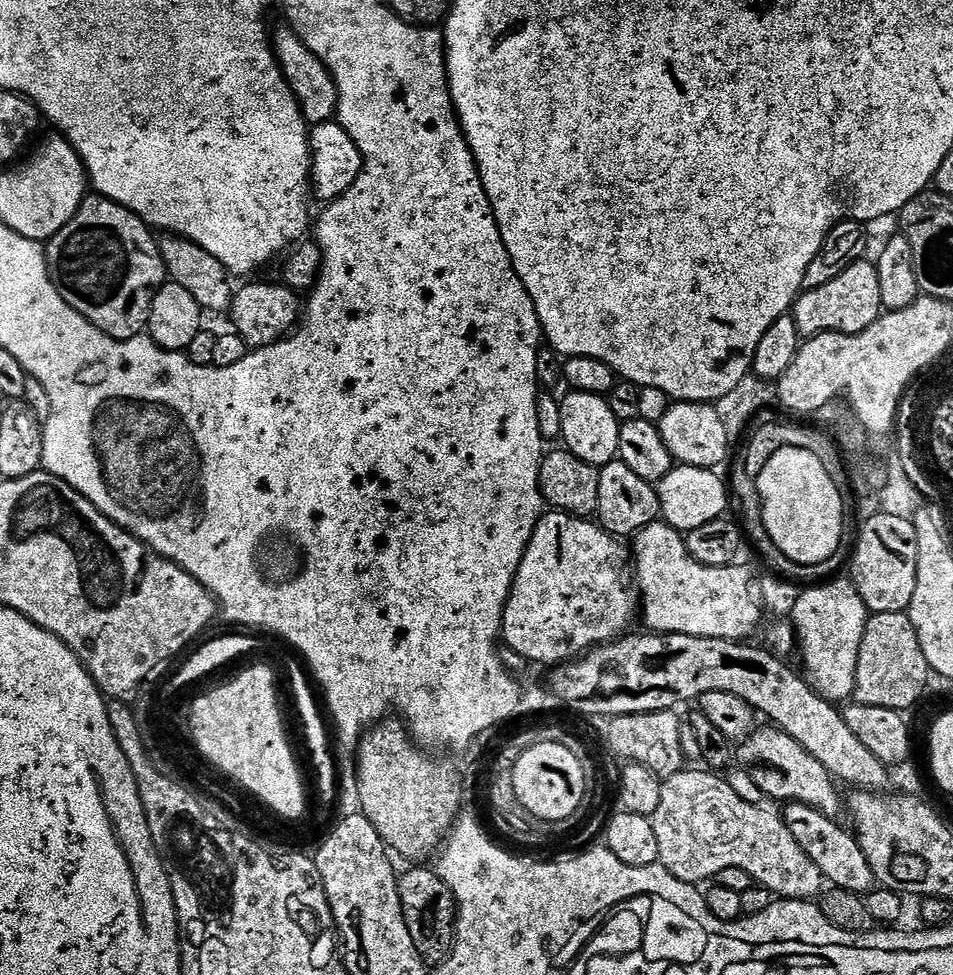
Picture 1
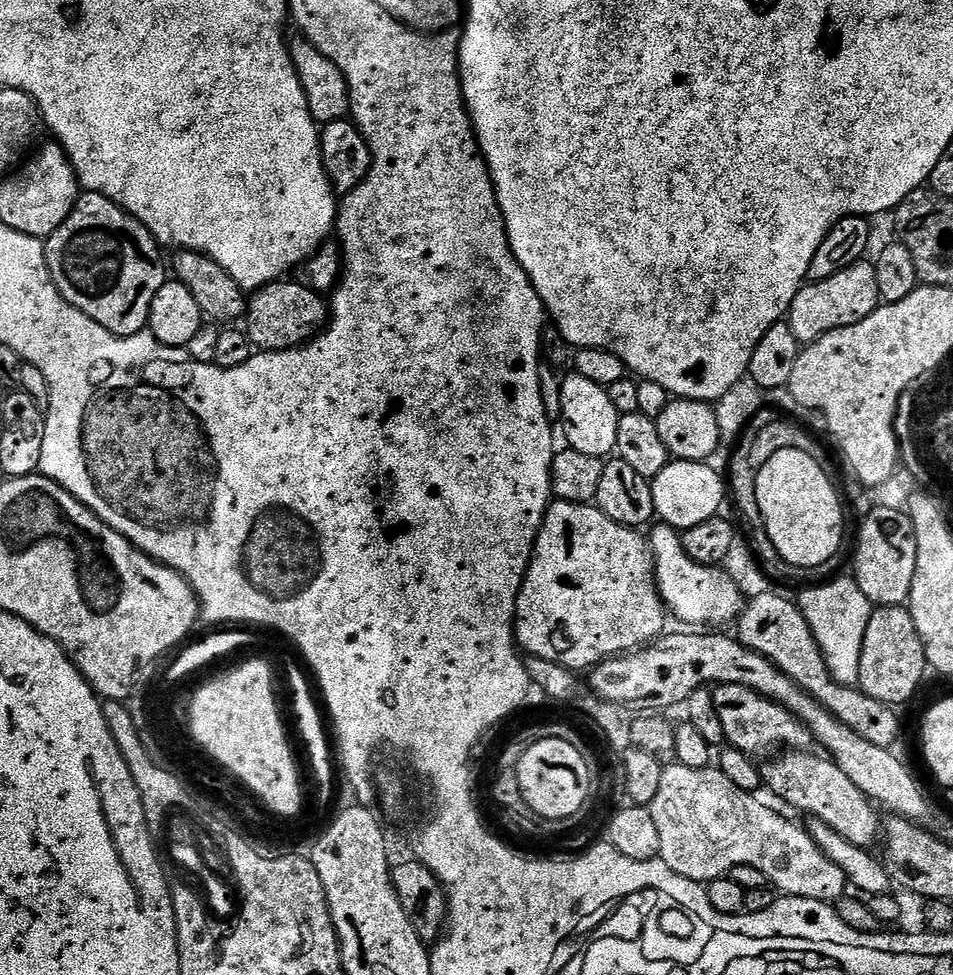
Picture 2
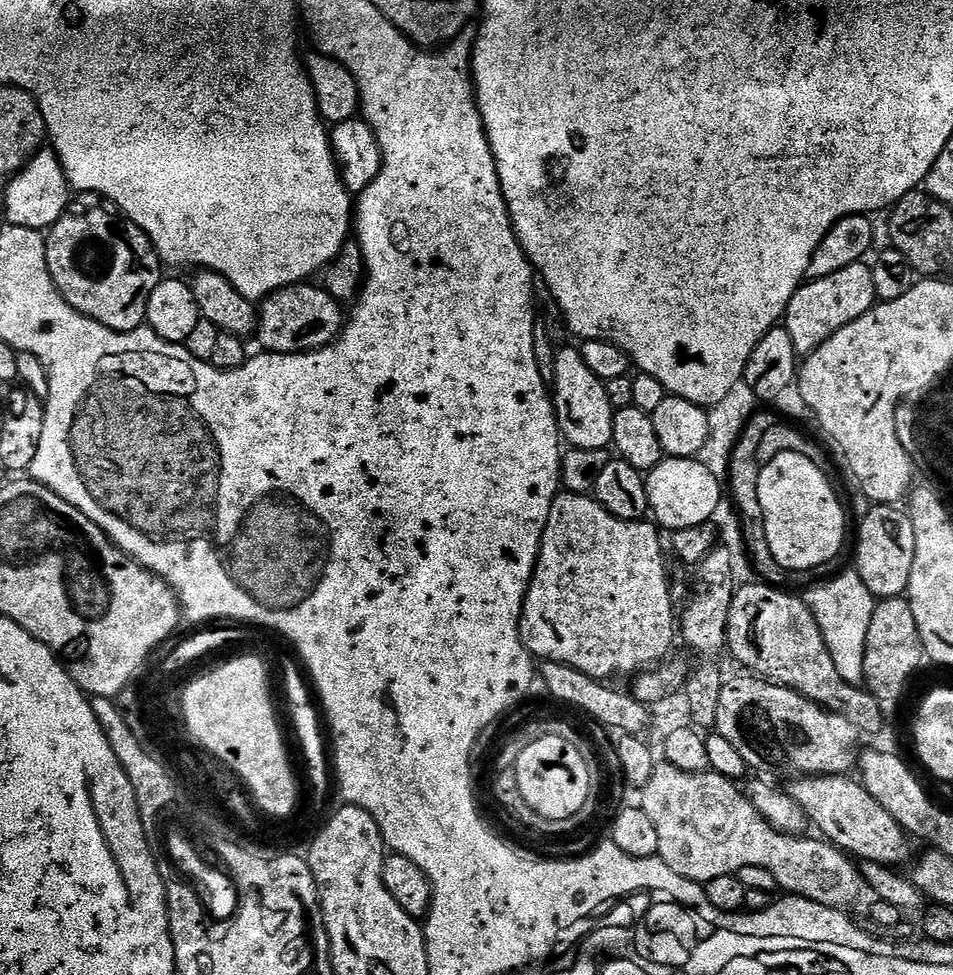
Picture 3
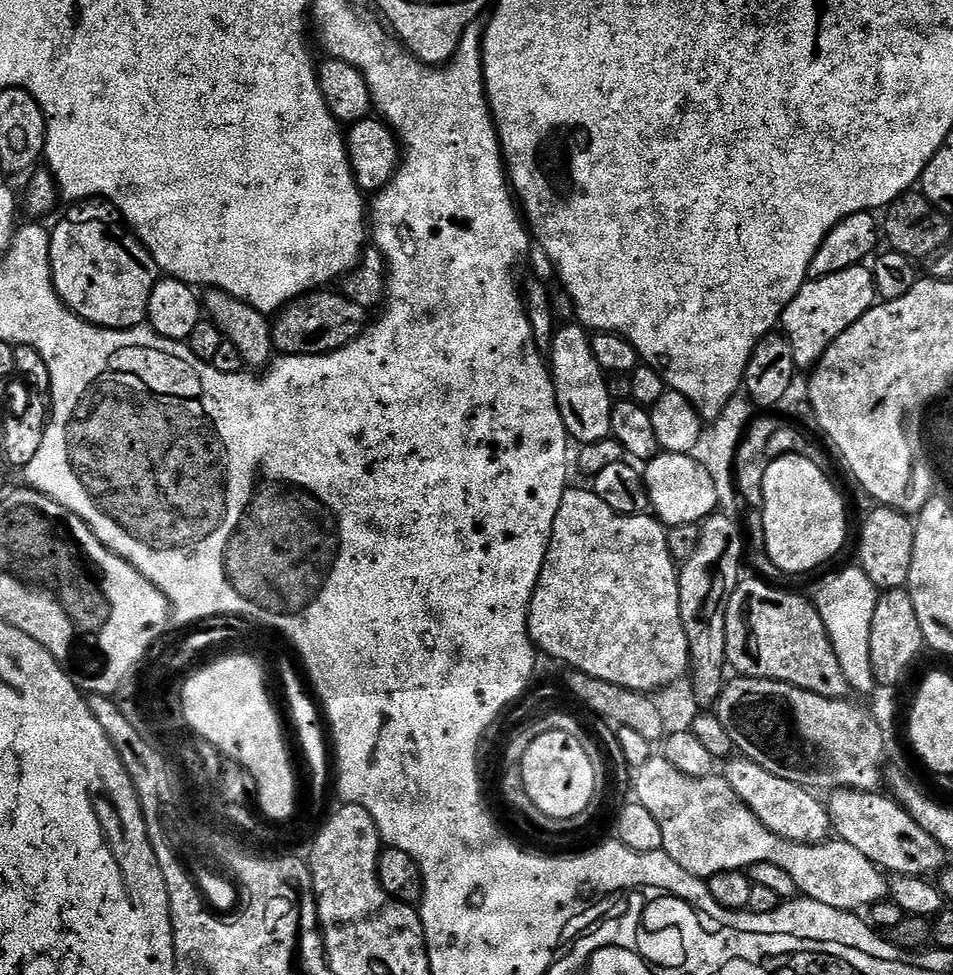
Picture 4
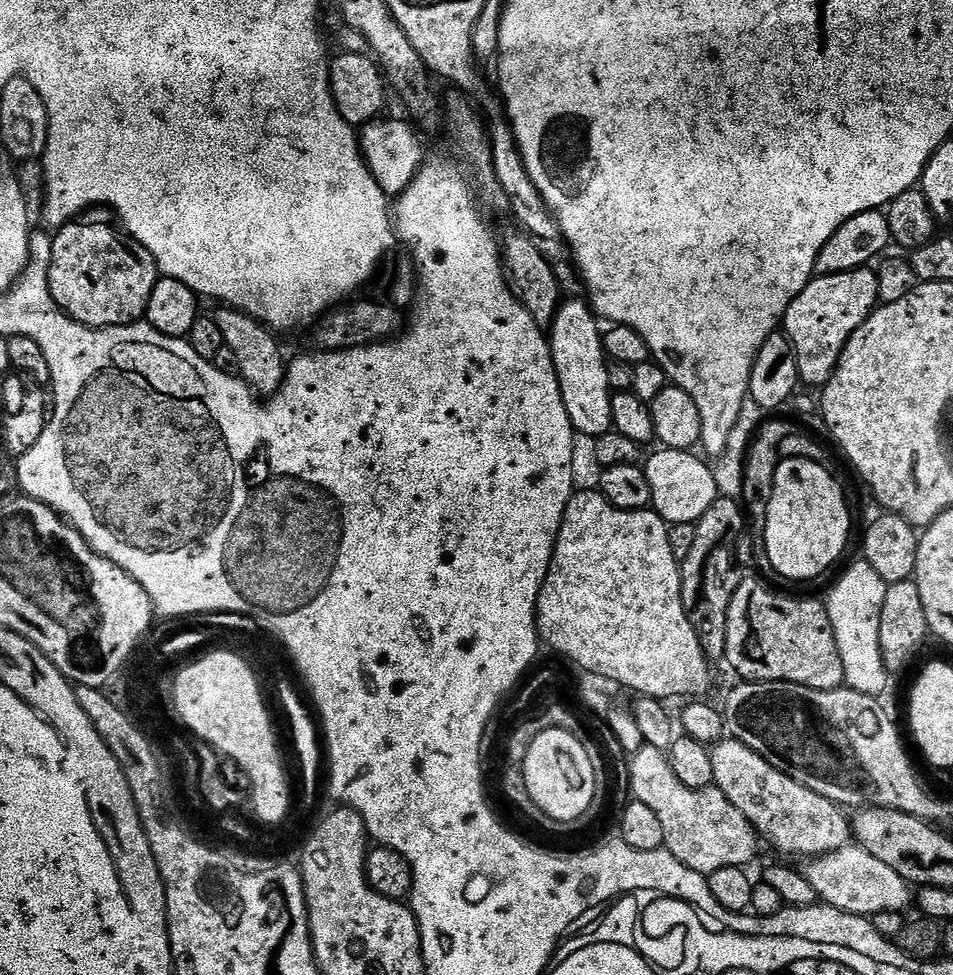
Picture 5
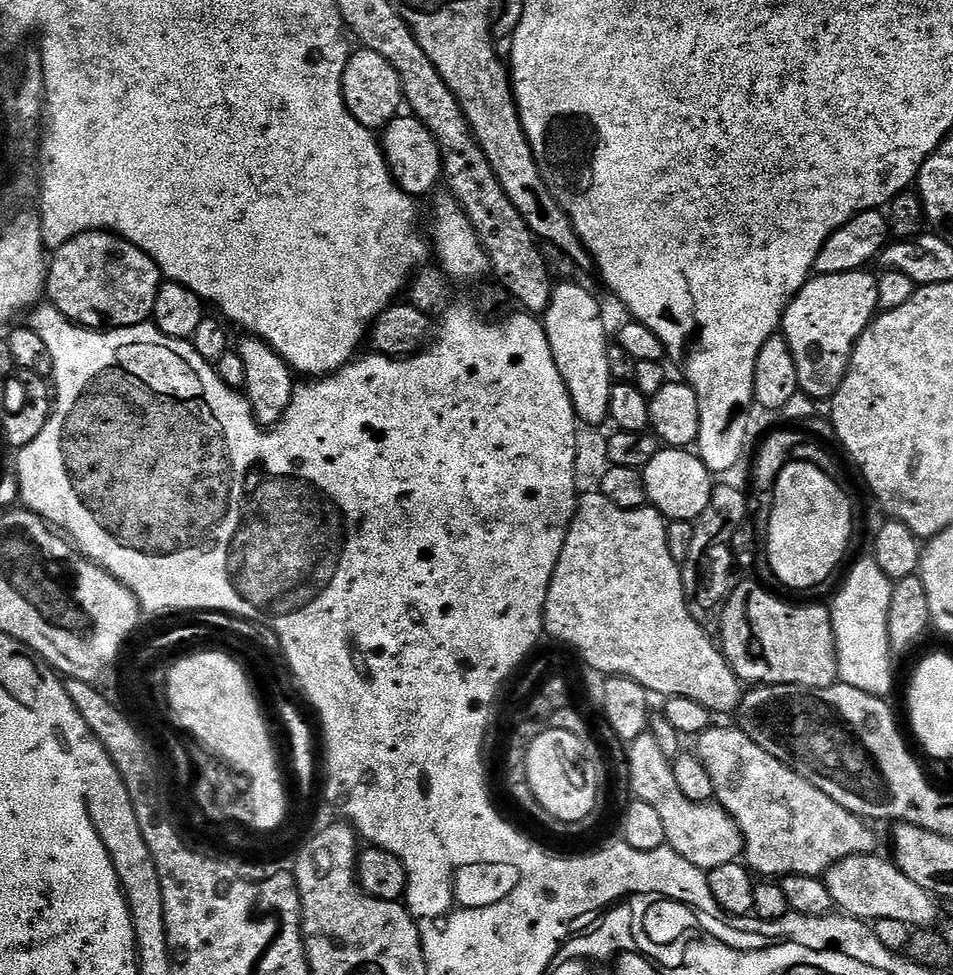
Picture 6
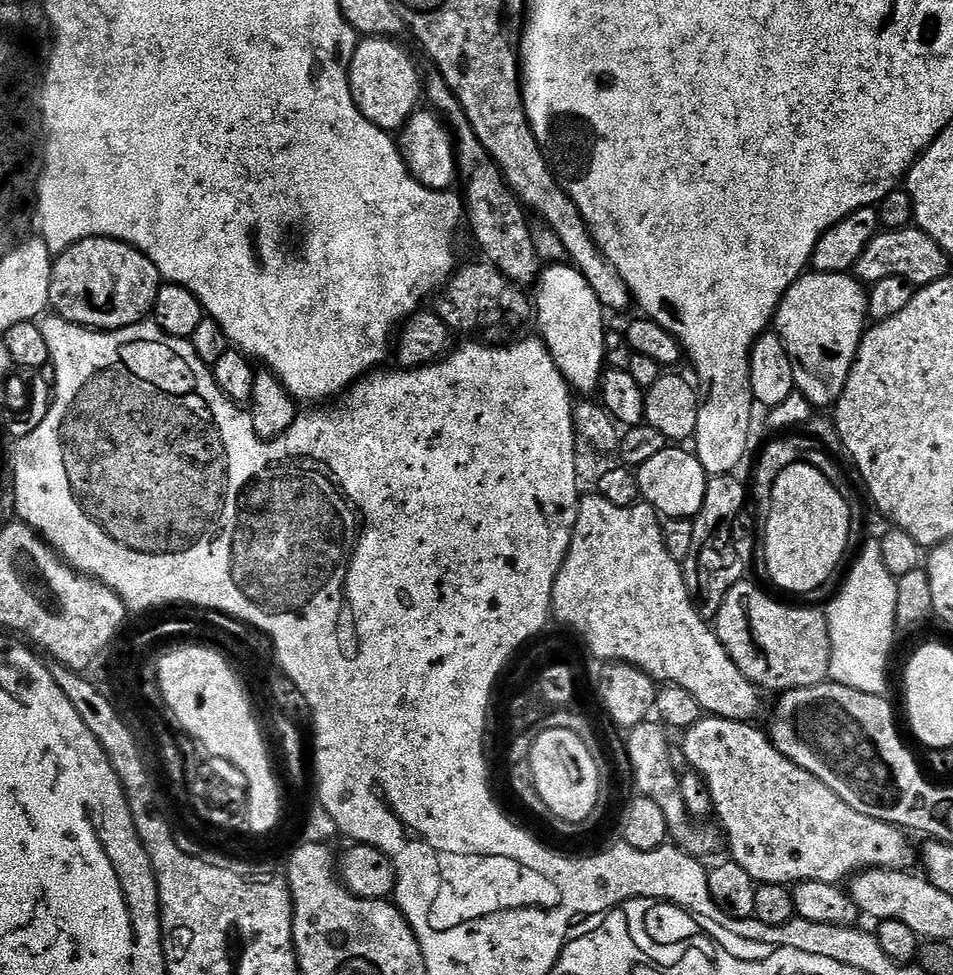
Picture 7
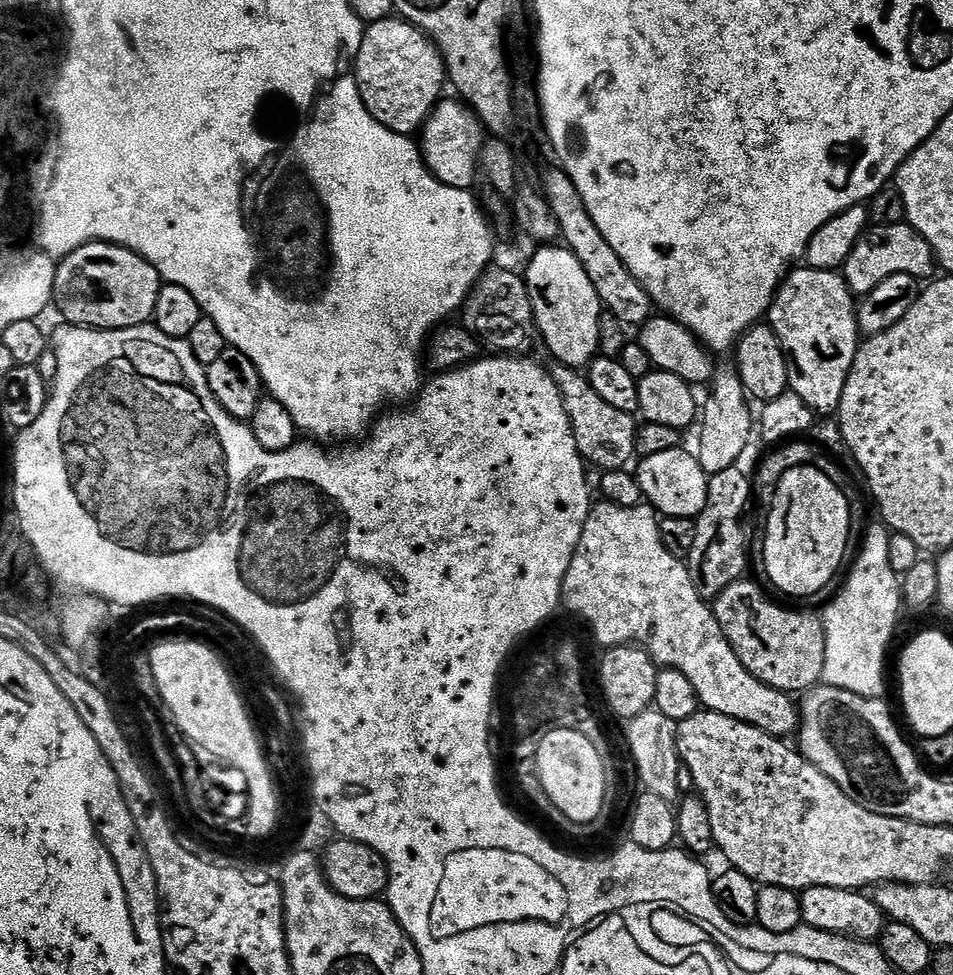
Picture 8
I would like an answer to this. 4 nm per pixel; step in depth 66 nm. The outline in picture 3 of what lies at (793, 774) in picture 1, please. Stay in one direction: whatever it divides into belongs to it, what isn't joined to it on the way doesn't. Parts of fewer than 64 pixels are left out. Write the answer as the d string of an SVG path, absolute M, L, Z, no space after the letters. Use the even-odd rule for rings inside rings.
M802 776L789 783L786 791L802 806L813 825L820 827L819 835L836 845L857 861L900 866L908 860L913 841L904 827L874 802L874 798L859 779L846 776Z

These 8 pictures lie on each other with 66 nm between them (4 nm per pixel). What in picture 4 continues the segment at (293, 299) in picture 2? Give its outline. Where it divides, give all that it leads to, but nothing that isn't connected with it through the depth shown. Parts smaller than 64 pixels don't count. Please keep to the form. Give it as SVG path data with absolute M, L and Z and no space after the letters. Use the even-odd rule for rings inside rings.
M313 290L307 296L284 305L275 313L272 325L272 347L282 356L321 356L342 350L354 338L363 334L370 323L369 309L358 306L339 291Z

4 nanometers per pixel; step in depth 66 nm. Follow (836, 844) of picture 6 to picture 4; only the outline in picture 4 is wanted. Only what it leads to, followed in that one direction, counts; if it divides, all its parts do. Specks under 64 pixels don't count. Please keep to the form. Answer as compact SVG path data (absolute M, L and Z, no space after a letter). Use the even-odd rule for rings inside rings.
M732 758L723 768L724 781L731 786L734 794L738 794L738 798L742 798L744 805L755 814L758 822L762 822L762 826L766 826L766 830L795 844L822 844L829 839L832 820L828 816L825 801L815 791L794 782L786 782L786 778L778 778L778 774L762 770L762 766L752 760Z

